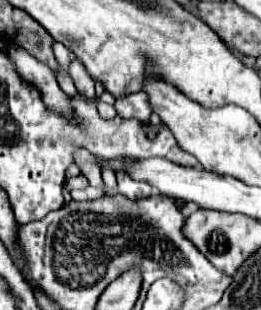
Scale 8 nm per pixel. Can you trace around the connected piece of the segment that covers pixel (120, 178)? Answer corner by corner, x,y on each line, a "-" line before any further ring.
123,171
117,173
117,189
127,199
143,199
143,197
149,197
151,195
151,187
147,183
135,183

